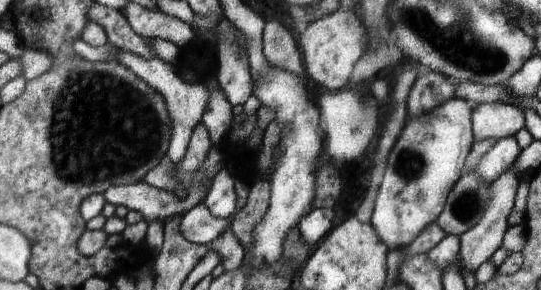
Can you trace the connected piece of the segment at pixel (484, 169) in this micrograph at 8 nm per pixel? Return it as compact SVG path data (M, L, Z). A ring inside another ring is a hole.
M514 136L500 138L478 162L474 171L489 184L516 161L522 151Z

